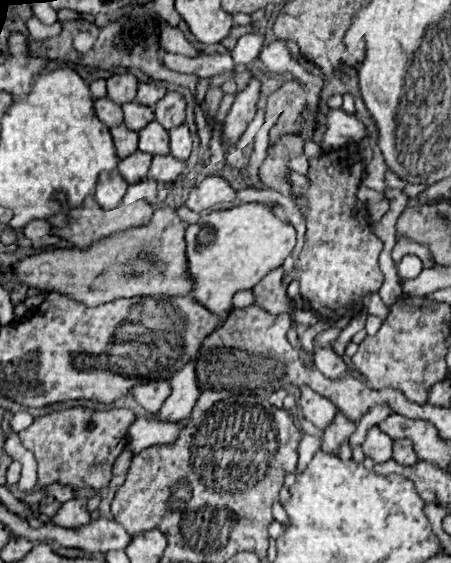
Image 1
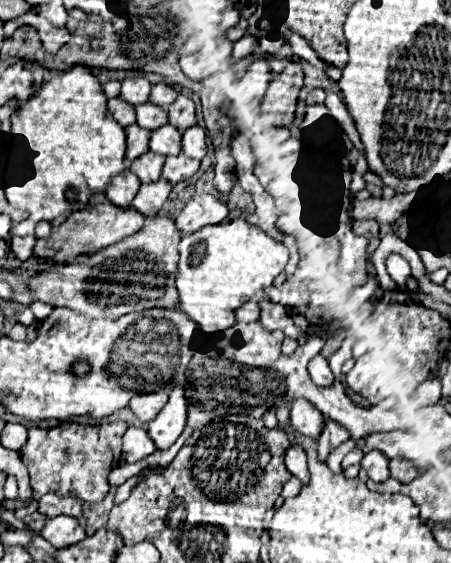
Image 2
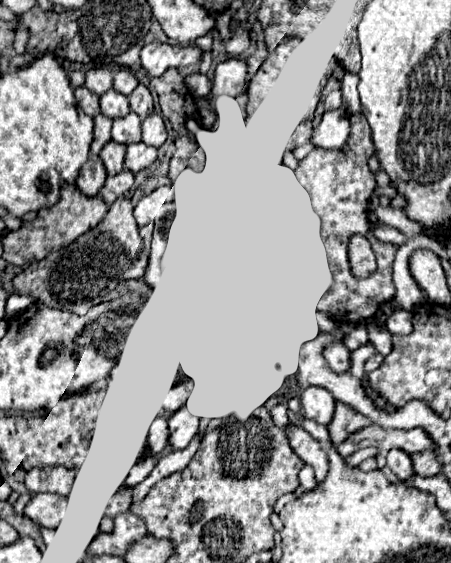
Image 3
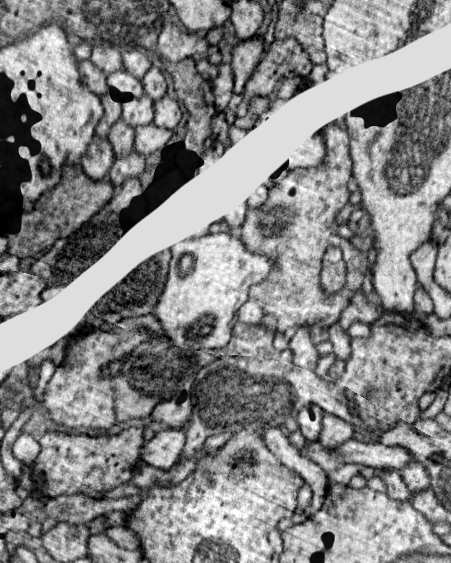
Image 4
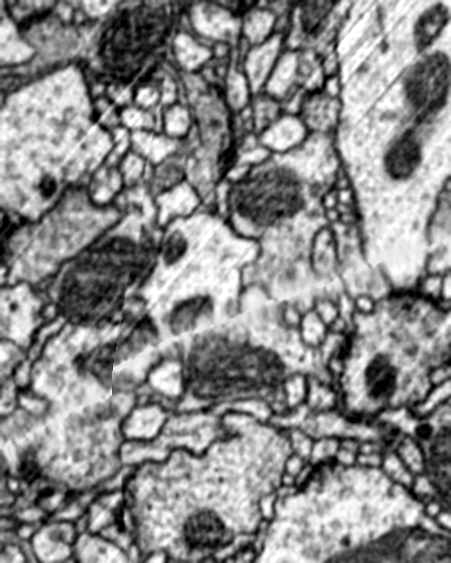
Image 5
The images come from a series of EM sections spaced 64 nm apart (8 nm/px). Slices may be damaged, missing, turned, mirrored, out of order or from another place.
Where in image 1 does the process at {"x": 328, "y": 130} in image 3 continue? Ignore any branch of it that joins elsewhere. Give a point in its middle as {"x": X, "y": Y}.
{"x": 343, "y": 129}

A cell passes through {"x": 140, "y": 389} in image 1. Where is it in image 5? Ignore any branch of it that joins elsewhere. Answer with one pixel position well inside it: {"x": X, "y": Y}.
{"x": 168, "y": 380}

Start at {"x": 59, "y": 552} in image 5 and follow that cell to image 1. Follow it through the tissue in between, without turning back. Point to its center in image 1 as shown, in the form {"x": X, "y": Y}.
{"x": 74, "y": 512}

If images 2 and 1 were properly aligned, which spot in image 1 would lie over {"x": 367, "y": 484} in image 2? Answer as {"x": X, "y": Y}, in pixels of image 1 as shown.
{"x": 371, "y": 470}

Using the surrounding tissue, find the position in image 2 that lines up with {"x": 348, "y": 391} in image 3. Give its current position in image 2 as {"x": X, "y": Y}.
{"x": 327, "y": 400}

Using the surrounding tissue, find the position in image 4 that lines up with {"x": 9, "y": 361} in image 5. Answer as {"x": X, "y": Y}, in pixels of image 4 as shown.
{"x": 40, "y": 370}

